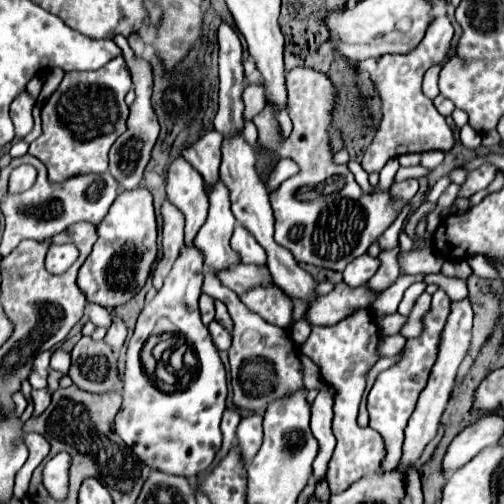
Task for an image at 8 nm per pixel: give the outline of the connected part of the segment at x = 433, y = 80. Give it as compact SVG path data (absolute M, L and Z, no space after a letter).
M433 66L433 68L429 68L427 72L425 72L425 78L423 78L423 94L427 96L427 98L435 98L435 96L439 96L439 88L437 88L437 78L439 78L439 70L441 70L441 66Z

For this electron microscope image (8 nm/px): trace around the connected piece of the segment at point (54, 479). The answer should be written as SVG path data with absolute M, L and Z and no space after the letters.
M59 452L53 456L43 468L43 486L57 501L62 501L69 494L69 468L71 456L67 452Z

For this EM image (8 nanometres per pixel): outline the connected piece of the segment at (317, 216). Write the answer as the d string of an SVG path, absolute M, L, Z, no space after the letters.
M293 68L285 74L285 86L287 112L293 122L291 134L283 138L273 104L265 104L253 118L259 130L259 144L279 158L291 158L299 166L299 172L269 196L275 214L275 240L291 250L297 262L343 272L349 260L367 252L369 244L387 230L407 202L389 198L389 192L365 194L351 170L345 164L333 162L329 128L337 90L327 74L311 68Z

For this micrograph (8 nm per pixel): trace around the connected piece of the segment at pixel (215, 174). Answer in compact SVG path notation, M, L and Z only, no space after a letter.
M217 130L205 132L195 146L183 150L183 158L191 162L191 166L201 172L205 180L205 194L217 184L219 180L219 164L221 164L221 142L223 136Z

